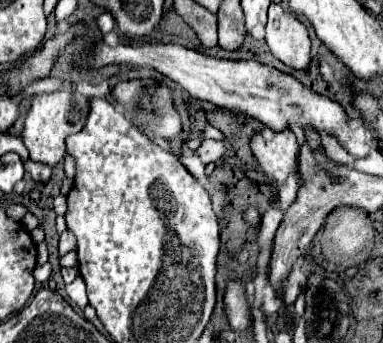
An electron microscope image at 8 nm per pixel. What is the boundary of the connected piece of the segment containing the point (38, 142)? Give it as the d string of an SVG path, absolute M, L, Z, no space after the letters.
M54 91L32 97L32 107L26 115L26 123L22 129L22 141L30 151L30 159L38 163L46 163L54 167L66 155L66 137L70 133L78 133L88 117L88 97L76 91Z

